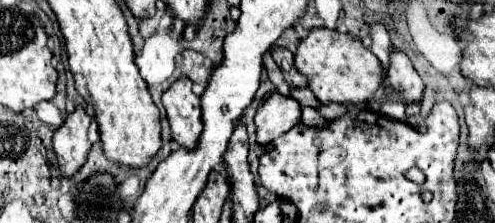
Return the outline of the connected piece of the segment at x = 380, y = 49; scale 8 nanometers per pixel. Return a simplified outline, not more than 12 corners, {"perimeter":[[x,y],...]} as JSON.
{"perimeter":[[374,25],[370,49],[384,69],[384,87],[392,45],[384,25]]}

